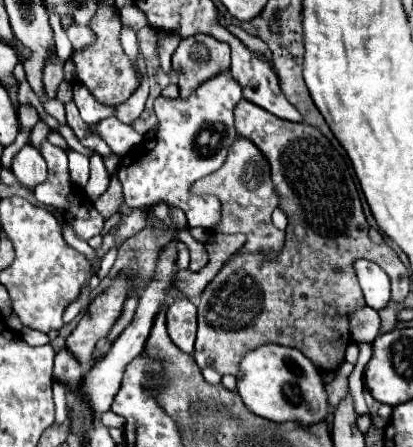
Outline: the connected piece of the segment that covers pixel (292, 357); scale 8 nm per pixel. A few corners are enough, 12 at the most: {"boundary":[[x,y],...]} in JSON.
{"boundary":[[294,347],[240,363],[244,405],[308,427],[328,407],[322,375]]}

